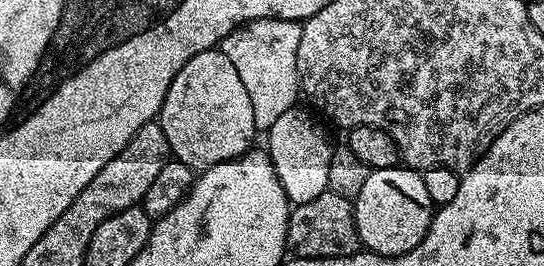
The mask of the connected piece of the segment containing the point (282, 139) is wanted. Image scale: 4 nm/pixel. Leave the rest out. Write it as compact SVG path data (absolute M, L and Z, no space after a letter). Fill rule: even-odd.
M295 106L280 114L275 125L266 130L266 153L273 163L277 177L285 188L285 194L293 205L310 202L329 191L328 171L333 145L330 144L319 122L308 112Z

